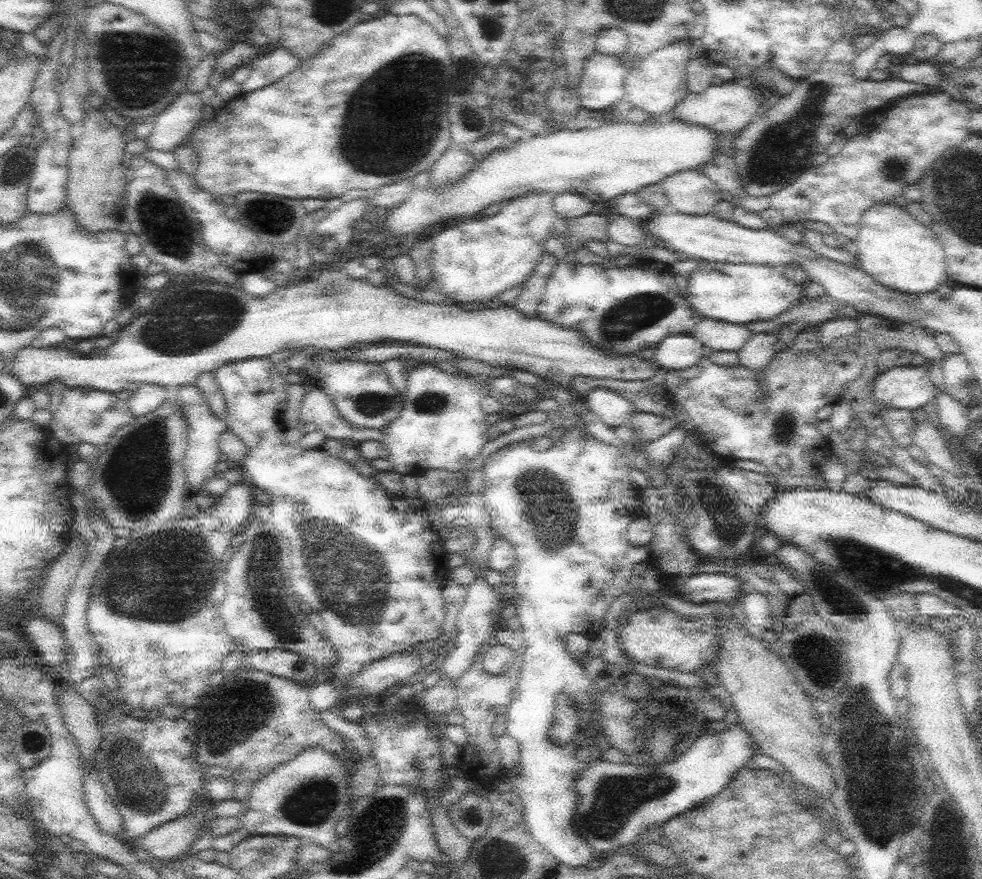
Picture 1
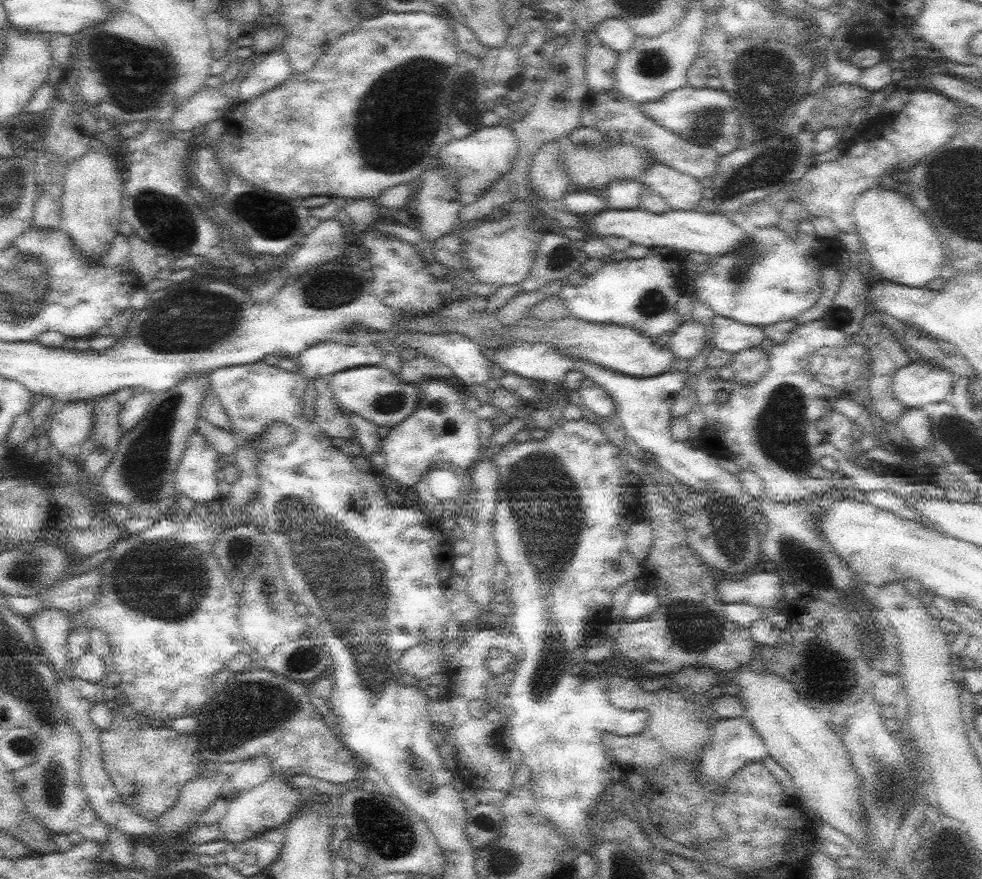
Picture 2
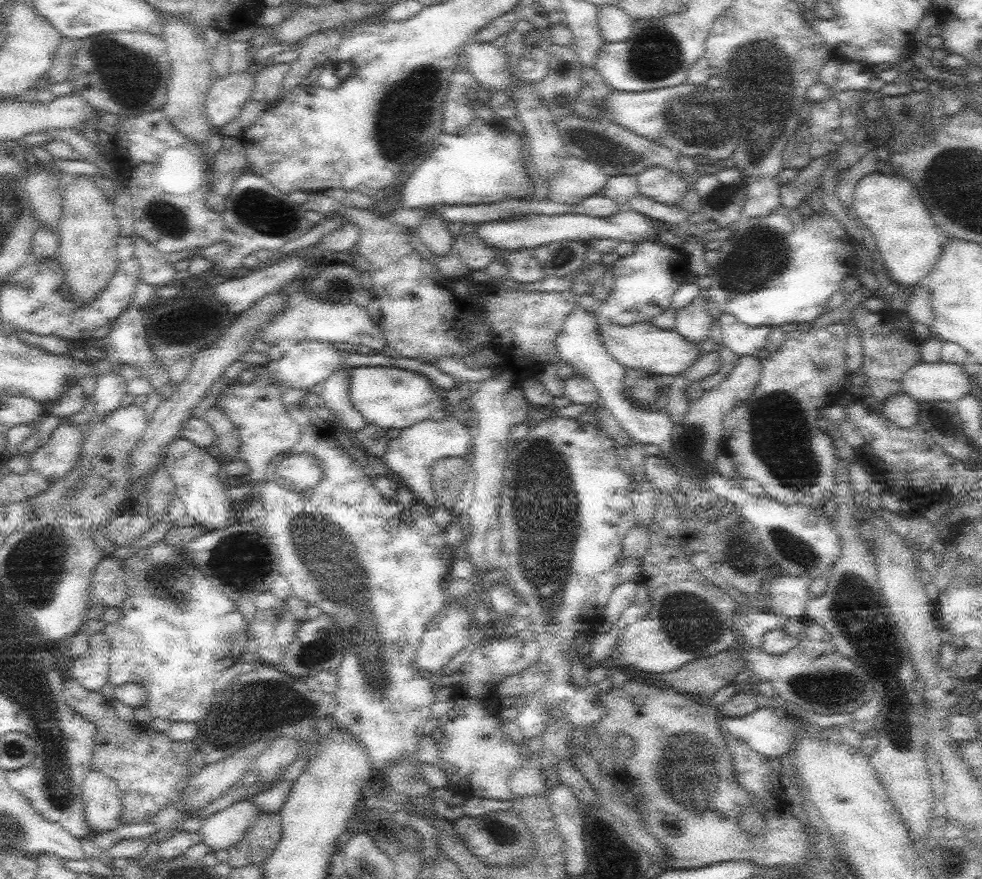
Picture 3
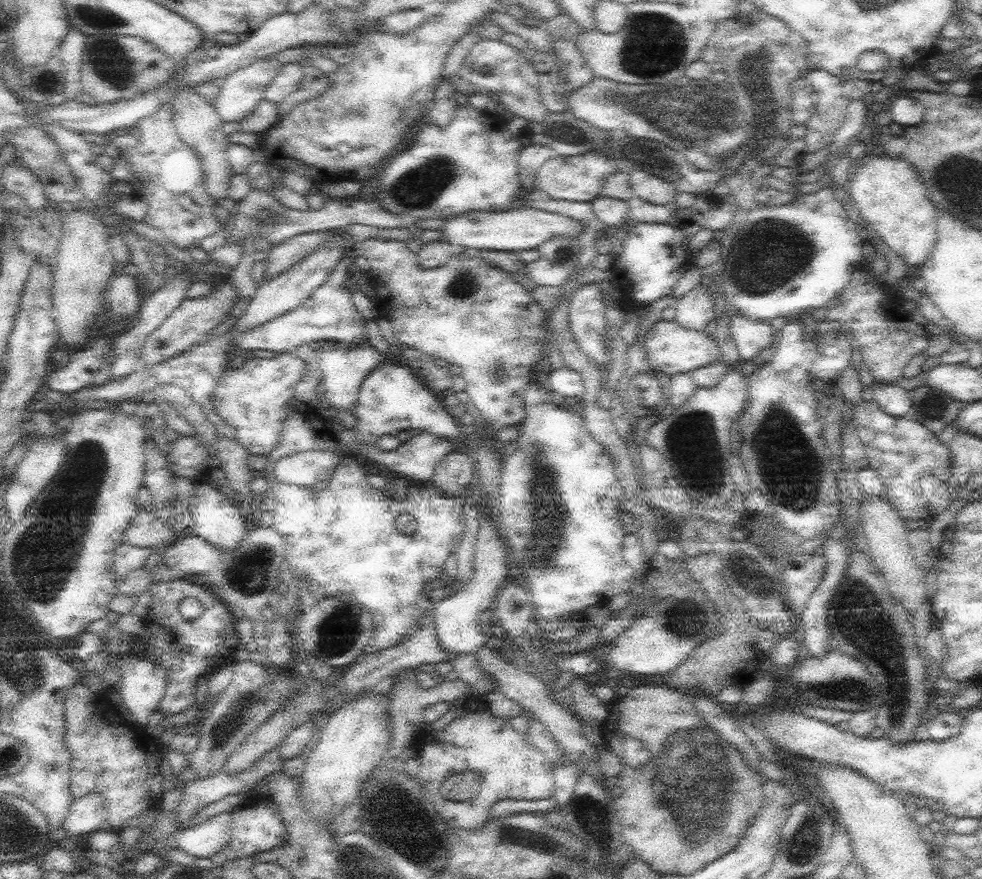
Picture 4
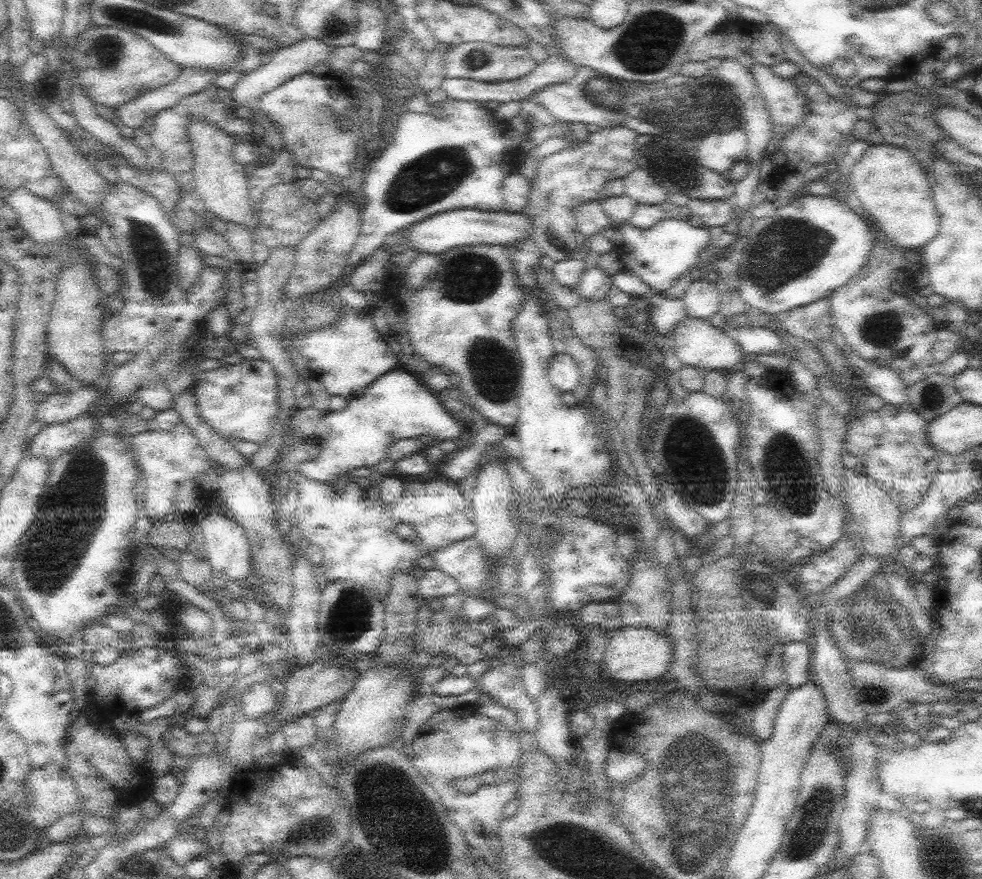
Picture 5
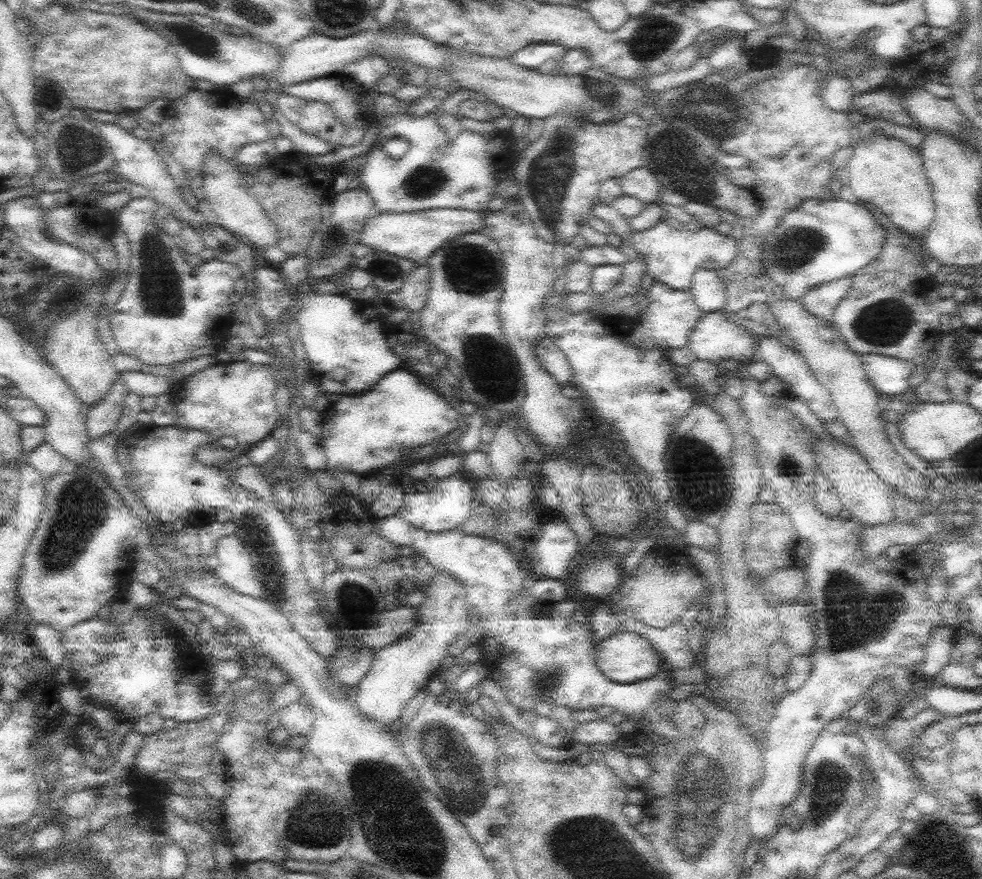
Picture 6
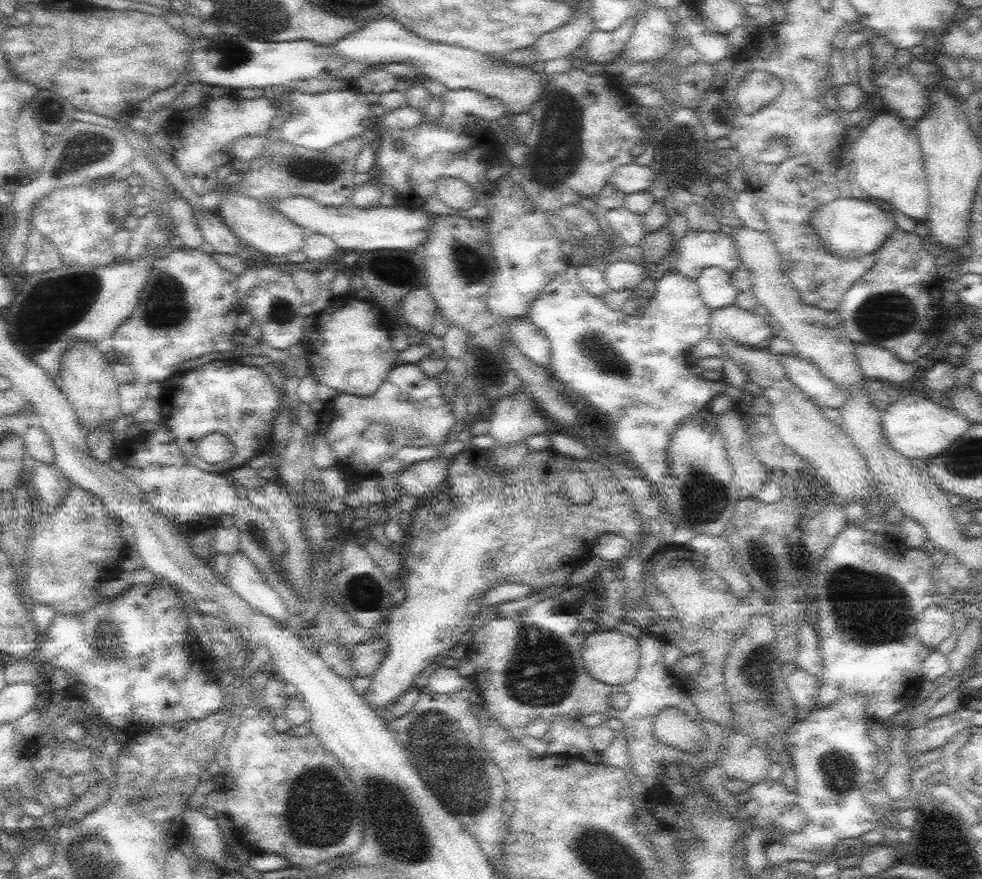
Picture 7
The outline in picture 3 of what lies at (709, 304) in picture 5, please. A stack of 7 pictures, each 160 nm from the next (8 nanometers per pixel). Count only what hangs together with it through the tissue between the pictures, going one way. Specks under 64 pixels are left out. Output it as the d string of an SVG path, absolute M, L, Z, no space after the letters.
M694 298L688 306L677 312L673 329L692 344L701 345L711 335L713 317L708 311L709 299Z

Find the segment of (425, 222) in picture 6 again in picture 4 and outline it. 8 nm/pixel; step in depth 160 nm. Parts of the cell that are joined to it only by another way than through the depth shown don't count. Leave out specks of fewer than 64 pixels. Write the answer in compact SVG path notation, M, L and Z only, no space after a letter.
M518 208L502 212L470 211L463 215L446 218L440 239L458 249L493 251L522 251L538 248L553 236L562 235L578 238L583 224L568 216L546 212L537 208Z

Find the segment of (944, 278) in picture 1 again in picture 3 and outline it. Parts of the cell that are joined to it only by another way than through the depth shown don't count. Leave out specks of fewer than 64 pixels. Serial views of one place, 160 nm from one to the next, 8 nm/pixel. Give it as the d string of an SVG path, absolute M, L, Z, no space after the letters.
M877 171L861 178L856 185L853 194L853 206L860 222L872 232L876 238L876 244L879 252L885 262L890 277L894 283L906 288L911 286L914 288L922 281L930 276L930 272L936 268L940 254L944 250L944 232L938 228L938 224L934 222L934 217L921 196L918 194L916 187L910 179L904 175L888 175Z

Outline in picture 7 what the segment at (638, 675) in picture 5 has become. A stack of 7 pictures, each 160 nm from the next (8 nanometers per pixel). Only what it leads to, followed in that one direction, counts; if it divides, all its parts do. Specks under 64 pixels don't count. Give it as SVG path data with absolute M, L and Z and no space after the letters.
M618 627L603 632L590 633L582 645L582 660L592 678L616 686L632 682L640 668L642 657L639 640L621 632Z

